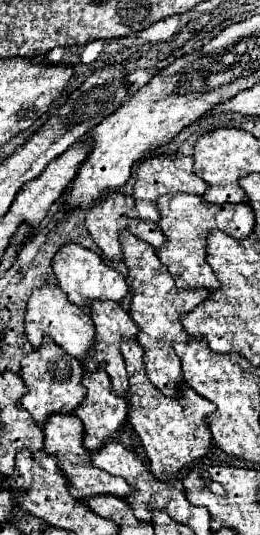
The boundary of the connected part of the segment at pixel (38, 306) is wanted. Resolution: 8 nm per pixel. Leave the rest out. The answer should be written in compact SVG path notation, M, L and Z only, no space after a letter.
M43 285L35 289L27 301L27 313L25 313L25 333L29 343L37 349L43 343L43 337L51 337L65 353L75 357L79 363L85 363L85 359L93 351L93 335L95 325L91 317L77 305L67 301L67 295L61 291L59 285Z

